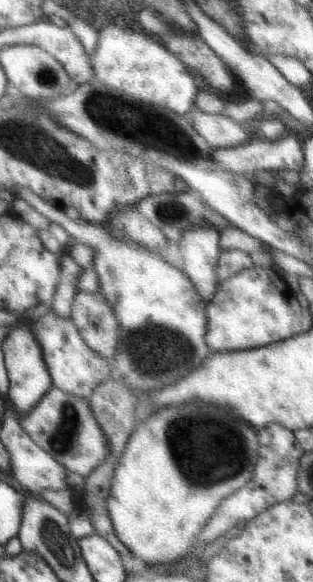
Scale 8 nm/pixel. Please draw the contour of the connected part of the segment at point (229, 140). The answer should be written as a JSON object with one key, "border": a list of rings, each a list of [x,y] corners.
{"border":[[[193,107],[193,110],[189,111],[189,116],[201,138],[205,138],[205,142],[214,149],[237,146],[247,140],[247,134],[241,126],[223,114],[202,113],[197,107]]]}

